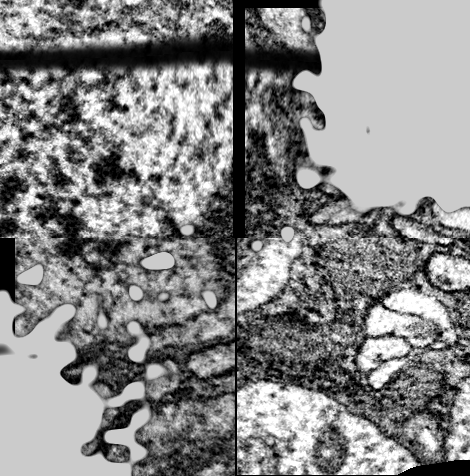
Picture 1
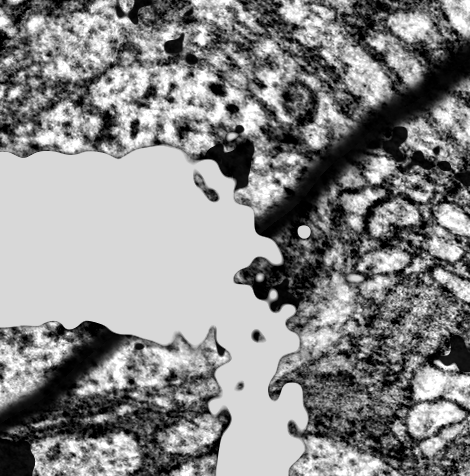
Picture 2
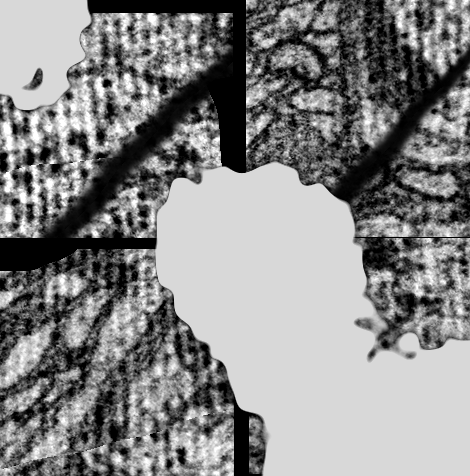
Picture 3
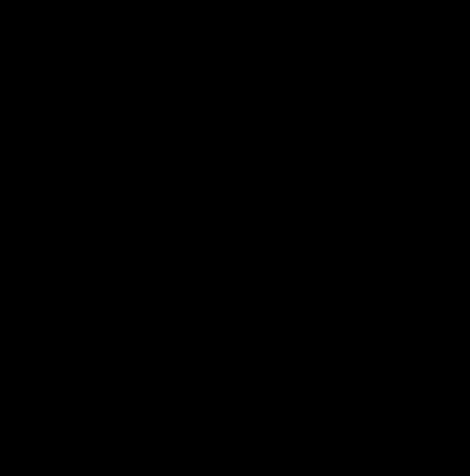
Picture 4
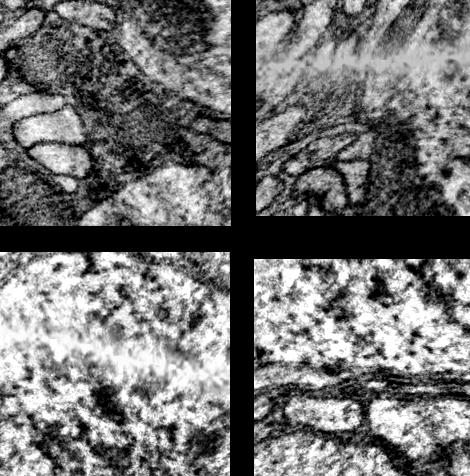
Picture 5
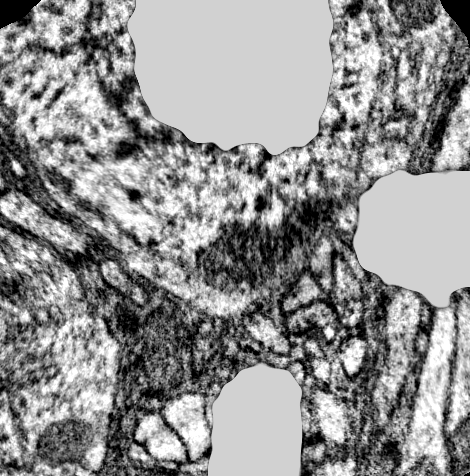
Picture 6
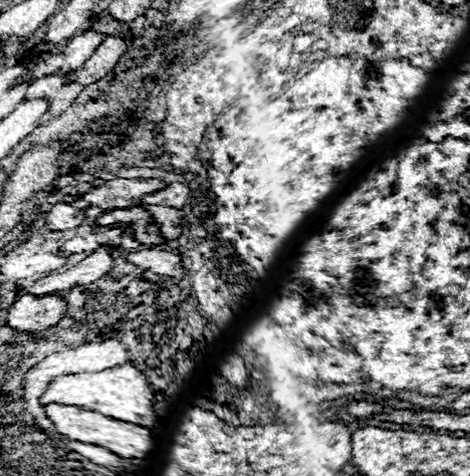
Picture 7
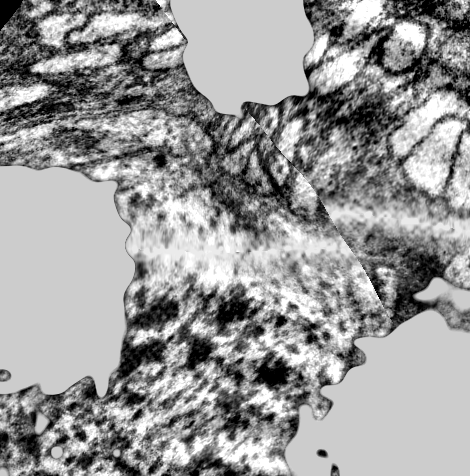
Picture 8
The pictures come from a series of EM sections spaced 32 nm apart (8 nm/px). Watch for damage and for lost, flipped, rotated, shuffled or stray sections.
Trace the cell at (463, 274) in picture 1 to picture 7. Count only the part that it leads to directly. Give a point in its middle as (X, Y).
(36, 313)

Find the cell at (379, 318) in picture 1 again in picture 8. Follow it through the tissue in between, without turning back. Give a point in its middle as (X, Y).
(431, 167)

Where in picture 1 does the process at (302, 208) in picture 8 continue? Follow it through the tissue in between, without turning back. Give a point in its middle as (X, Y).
(338, 212)

